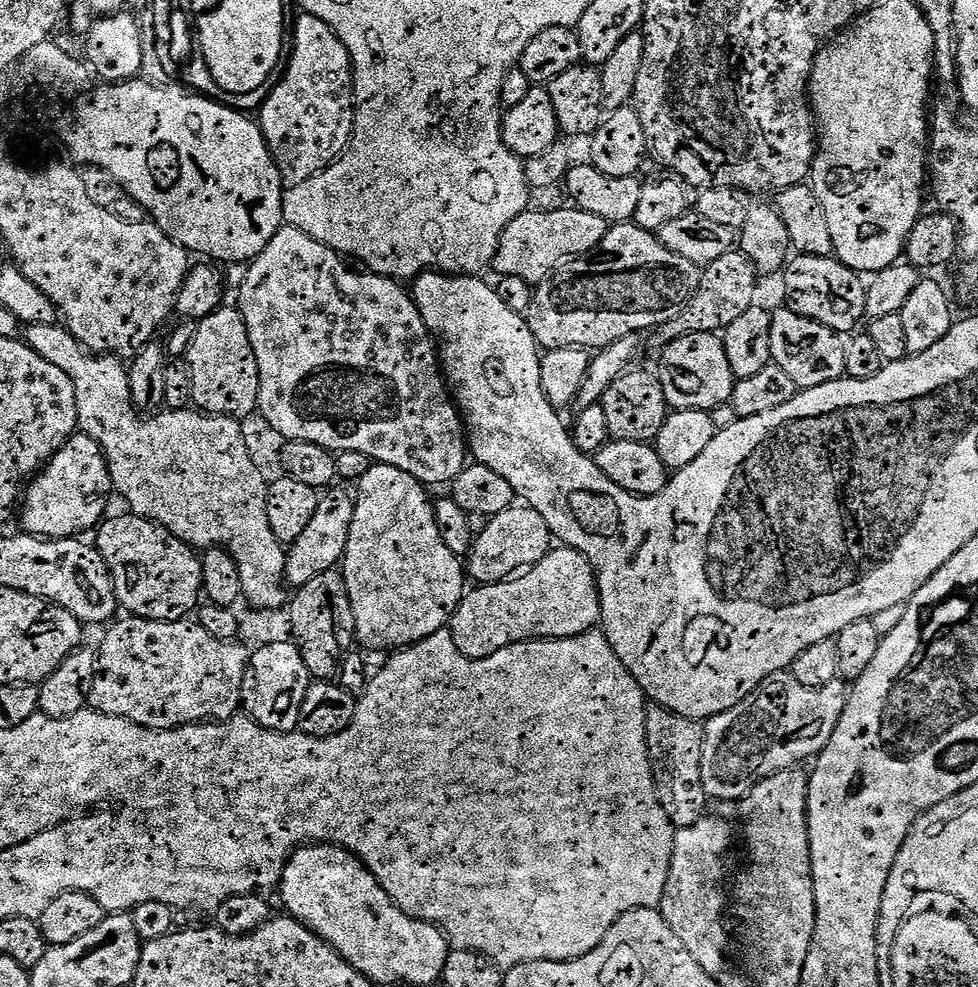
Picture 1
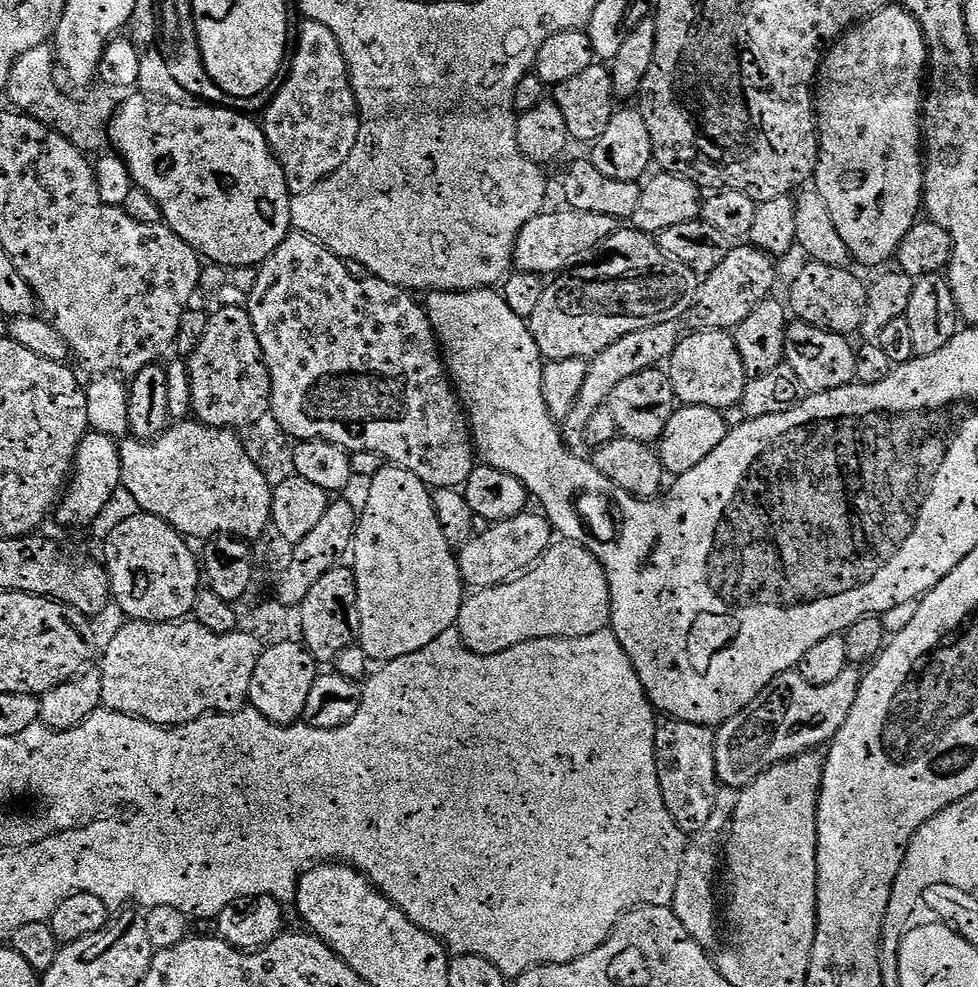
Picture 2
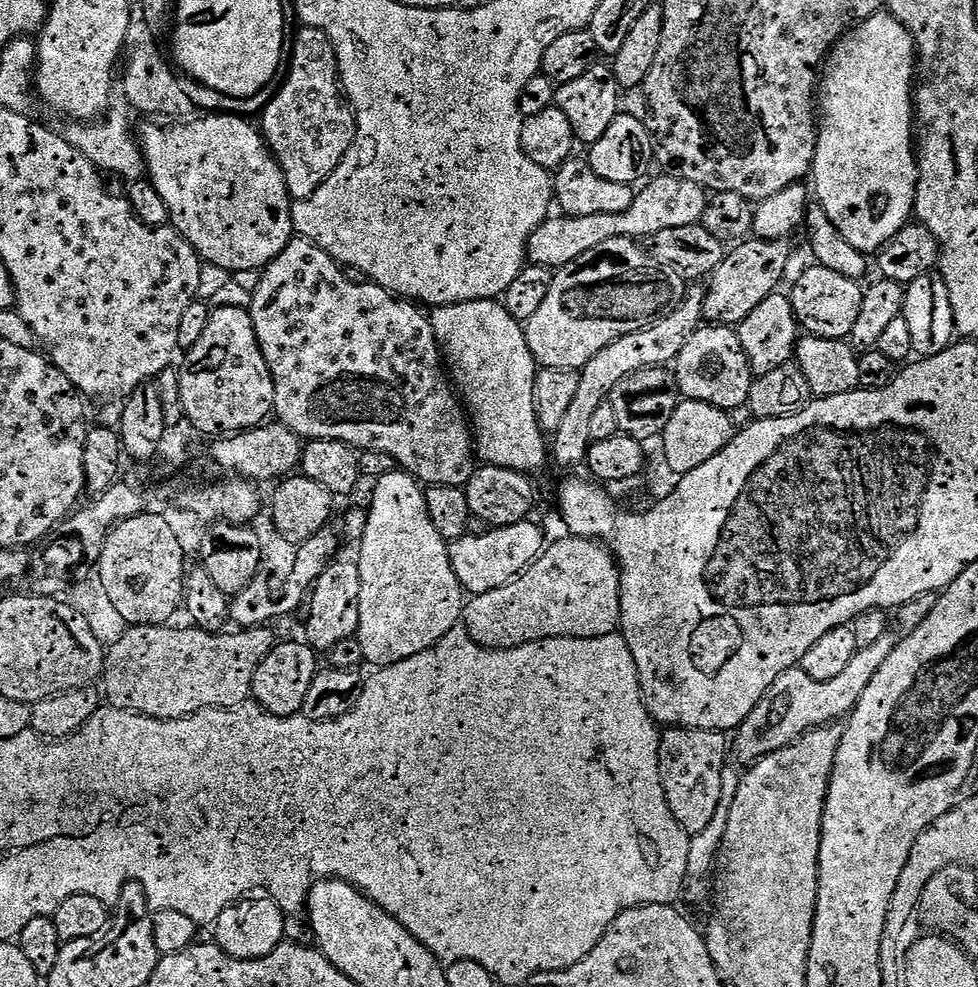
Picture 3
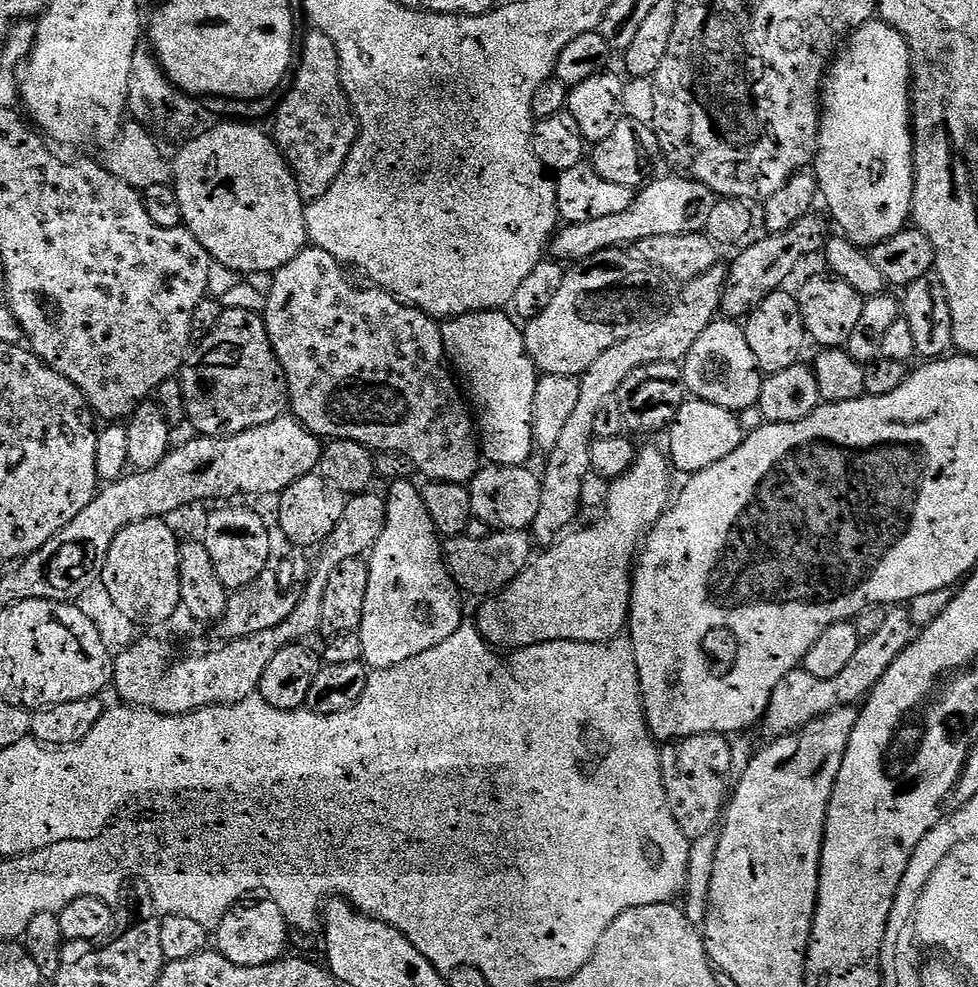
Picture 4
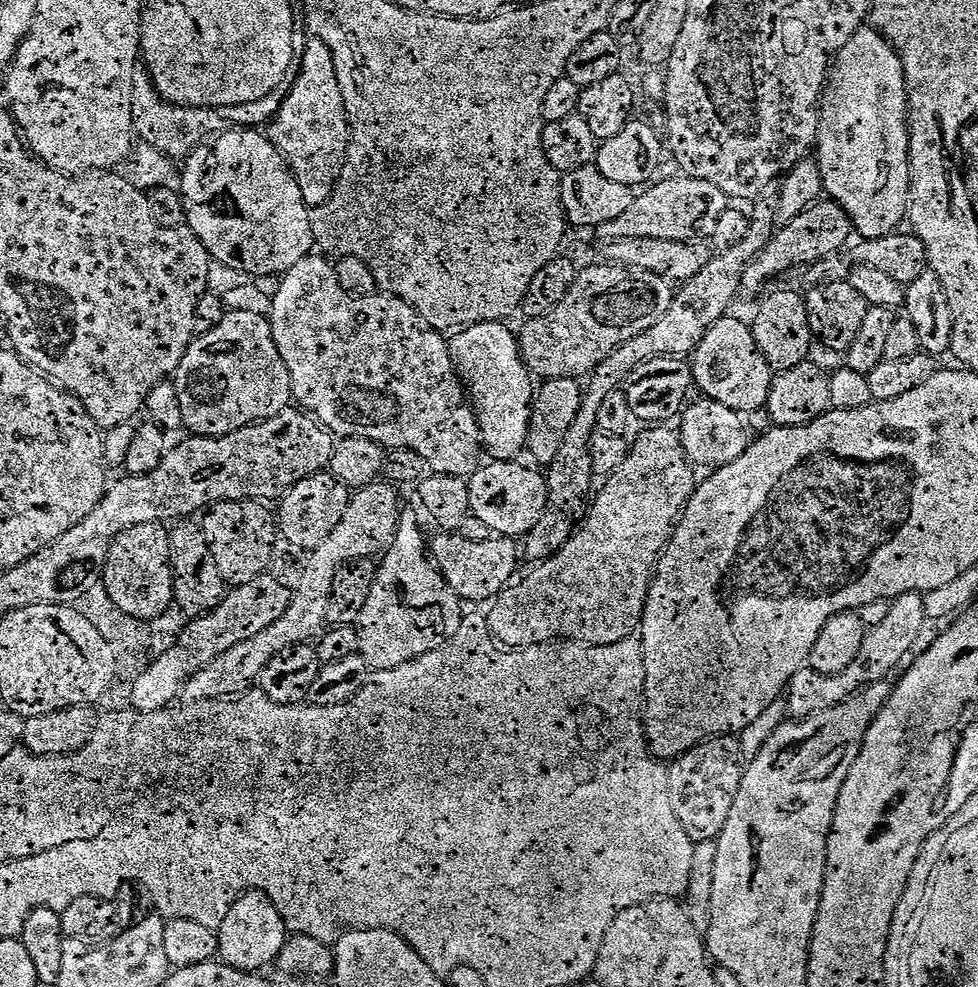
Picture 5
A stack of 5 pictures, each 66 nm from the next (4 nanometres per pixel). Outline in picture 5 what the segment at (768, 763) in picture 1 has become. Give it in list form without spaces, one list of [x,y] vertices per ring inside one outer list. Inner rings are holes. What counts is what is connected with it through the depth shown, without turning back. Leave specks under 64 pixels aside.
[[[897,598],[891,601],[890,614],[886,614],[886,618],[878,622],[878,626],[865,631],[862,648],[855,655],[854,662],[846,666],[846,670],[841,670],[838,674],[818,674],[814,669],[805,666],[793,674],[786,689],[789,712],[787,715],[799,718],[818,714],[822,710],[830,710],[830,706],[846,702],[846,698],[850,698],[863,688],[869,688],[874,682],[889,679],[893,675],[891,672],[895,673],[913,655],[912,647],[919,642],[924,627],[926,621],[923,599]]]

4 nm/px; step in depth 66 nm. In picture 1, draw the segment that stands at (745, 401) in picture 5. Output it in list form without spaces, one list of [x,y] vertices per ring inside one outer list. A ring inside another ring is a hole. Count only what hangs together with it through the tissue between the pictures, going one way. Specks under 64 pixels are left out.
[[[715,332],[686,334],[663,349],[658,375],[666,394],[669,409],[675,411],[702,411],[711,413],[729,403],[737,379],[730,368],[723,339]]]

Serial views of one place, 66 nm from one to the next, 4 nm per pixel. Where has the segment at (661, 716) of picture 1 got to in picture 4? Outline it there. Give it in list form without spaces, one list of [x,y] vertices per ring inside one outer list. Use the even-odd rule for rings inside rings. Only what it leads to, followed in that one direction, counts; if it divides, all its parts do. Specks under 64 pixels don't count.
[[[698,734],[665,743],[660,750],[662,782],[666,786],[666,802],[674,822],[682,826],[682,834],[691,842],[717,831],[730,799],[732,780],[732,743],[726,736]]]

